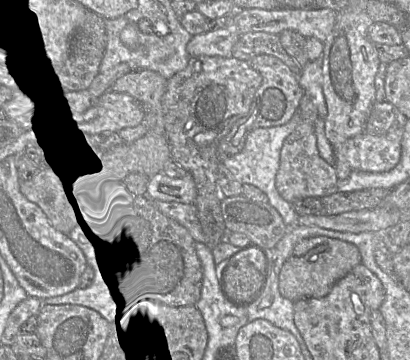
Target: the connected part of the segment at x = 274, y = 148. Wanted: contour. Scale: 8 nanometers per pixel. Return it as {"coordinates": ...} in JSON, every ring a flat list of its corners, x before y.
{"coordinates":[[297,110,292,118,284,125,254,129,248,134,245,146,241,152,233,156,223,157,221,160,225,168,229,170,238,182,254,185,267,195,269,204,280,213,287,227,297,225,299,215,293,209,292,203,283,199,277,191,276,174,280,165,282,145,299,123,300,115]]}

